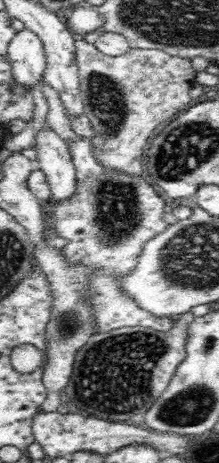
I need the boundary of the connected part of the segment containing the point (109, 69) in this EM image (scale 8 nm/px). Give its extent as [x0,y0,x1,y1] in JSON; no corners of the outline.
[76,40,195,176]

